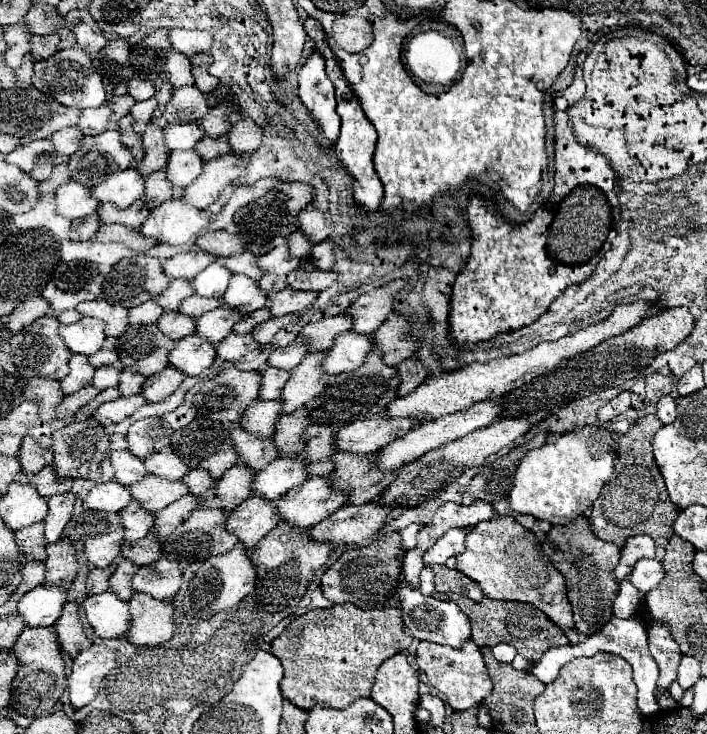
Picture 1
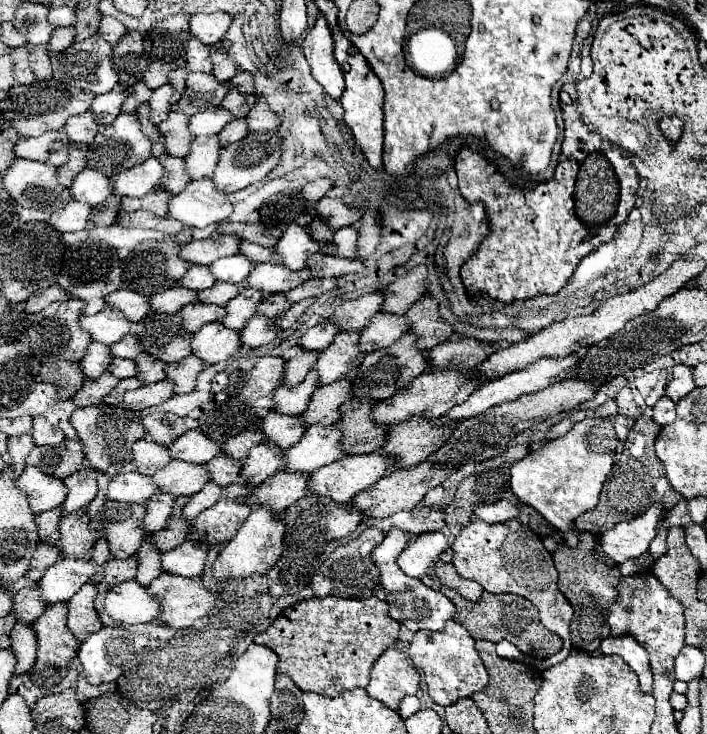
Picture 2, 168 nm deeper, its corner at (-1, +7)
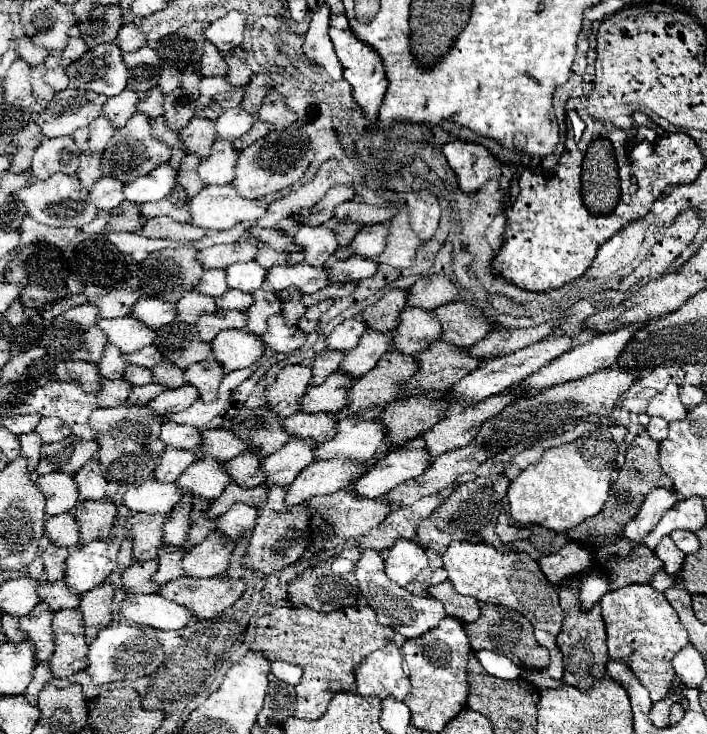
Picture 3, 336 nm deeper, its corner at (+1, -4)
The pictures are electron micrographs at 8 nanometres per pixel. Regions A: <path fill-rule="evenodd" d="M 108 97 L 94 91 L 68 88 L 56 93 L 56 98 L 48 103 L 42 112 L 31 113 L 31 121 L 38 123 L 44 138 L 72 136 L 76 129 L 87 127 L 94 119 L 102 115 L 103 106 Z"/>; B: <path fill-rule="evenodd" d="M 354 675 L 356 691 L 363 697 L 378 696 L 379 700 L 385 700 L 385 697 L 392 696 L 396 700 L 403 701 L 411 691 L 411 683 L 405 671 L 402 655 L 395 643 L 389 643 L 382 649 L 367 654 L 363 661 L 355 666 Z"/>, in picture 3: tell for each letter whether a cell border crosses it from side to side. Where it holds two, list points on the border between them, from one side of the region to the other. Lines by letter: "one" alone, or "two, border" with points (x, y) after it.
A: one
B: one

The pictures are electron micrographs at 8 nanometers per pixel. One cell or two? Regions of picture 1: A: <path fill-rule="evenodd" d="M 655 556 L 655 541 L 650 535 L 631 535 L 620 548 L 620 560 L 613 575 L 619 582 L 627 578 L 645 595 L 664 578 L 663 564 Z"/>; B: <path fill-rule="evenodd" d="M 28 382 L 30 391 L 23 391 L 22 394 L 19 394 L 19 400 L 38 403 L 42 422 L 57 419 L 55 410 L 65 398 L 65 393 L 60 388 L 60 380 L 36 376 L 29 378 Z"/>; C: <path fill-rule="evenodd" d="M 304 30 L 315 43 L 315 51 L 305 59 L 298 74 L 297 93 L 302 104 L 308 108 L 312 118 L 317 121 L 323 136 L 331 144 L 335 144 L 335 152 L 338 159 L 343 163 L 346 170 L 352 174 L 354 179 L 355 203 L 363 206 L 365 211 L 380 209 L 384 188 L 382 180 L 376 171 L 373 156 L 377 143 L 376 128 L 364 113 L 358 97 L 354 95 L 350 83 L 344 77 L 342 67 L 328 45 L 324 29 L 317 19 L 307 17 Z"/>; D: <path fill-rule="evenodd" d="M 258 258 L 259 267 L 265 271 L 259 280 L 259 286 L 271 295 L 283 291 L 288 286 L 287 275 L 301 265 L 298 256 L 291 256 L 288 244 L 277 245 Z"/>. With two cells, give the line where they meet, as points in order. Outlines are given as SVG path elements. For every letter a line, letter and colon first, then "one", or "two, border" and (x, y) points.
A: two, border (654, 558), (640, 558), (626, 575), (627, 577)
B: one
C: two, border (316, 50), (324, 59), (324, 70), (334, 87), (336, 111), (340, 117), (335, 143)
D: one

